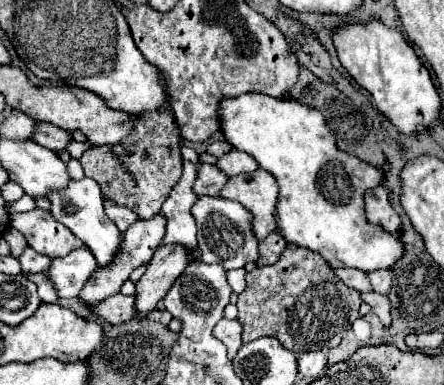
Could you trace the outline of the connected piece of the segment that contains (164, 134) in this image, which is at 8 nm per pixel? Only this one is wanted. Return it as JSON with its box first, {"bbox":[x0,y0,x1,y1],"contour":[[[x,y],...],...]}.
{"bbox":[82,110,182,220],"contour":[[[170,110],[142,114],[142,116],[134,118],[134,124],[136,124],[136,128],[132,130],[130,138],[126,138],[126,142],[120,142],[114,146],[108,146],[108,144],[92,146],[90,150],[86,150],[82,156],[82,168],[88,178],[94,178],[102,186],[104,196],[114,198],[122,206],[130,206],[130,210],[134,210],[140,218],[148,220],[156,212],[160,212],[162,202],[168,198],[170,190],[174,188],[174,184],[178,182],[178,178],[182,174],[182,170],[180,170],[180,130],[178,130],[178,124],[174,122],[174,116]]]}

